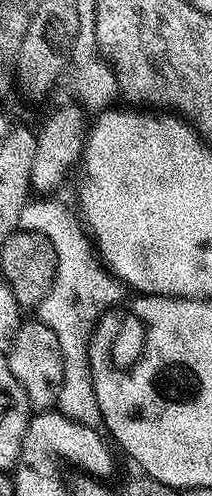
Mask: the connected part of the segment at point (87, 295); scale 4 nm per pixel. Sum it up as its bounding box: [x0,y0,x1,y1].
[18,202,124,429]

